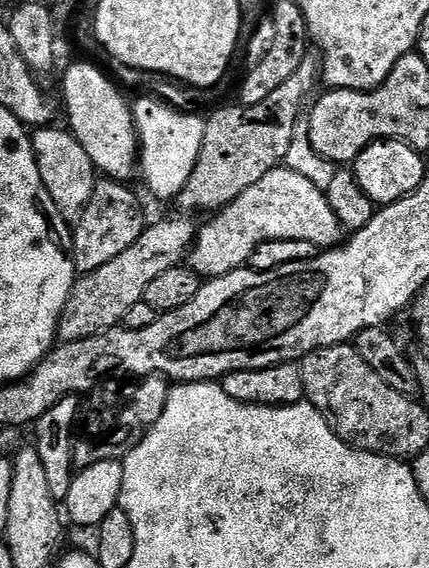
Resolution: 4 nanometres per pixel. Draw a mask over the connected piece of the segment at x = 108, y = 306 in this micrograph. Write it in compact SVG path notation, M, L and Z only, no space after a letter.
M185 213L175 215L175 218L162 218L159 222L151 221L132 248L120 252L116 260L108 260L104 268L96 268L96 272L83 274L75 281L58 325L59 343L79 342L88 336L102 334L113 326L123 325L132 304L142 301L144 288L148 288L150 281L168 272L168 268L183 265L187 261L196 237L196 225L190 219L193 217Z

